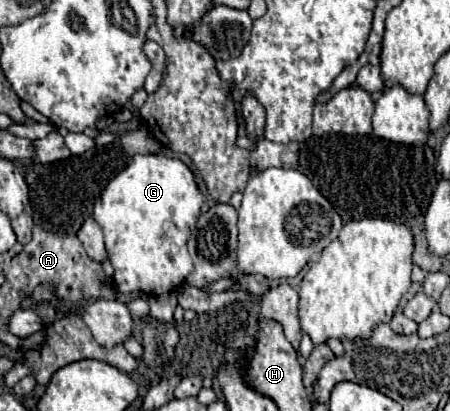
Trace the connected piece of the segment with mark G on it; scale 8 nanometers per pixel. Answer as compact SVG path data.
M135 155L131 165L109 181L93 209L93 217L105 233L105 245L115 269L113 279L117 291L163 295L179 289L185 283L185 277L193 269L187 241L191 236L191 229L197 223L203 203L205 195L201 193L195 175L181 159L169 159L163 155Z

